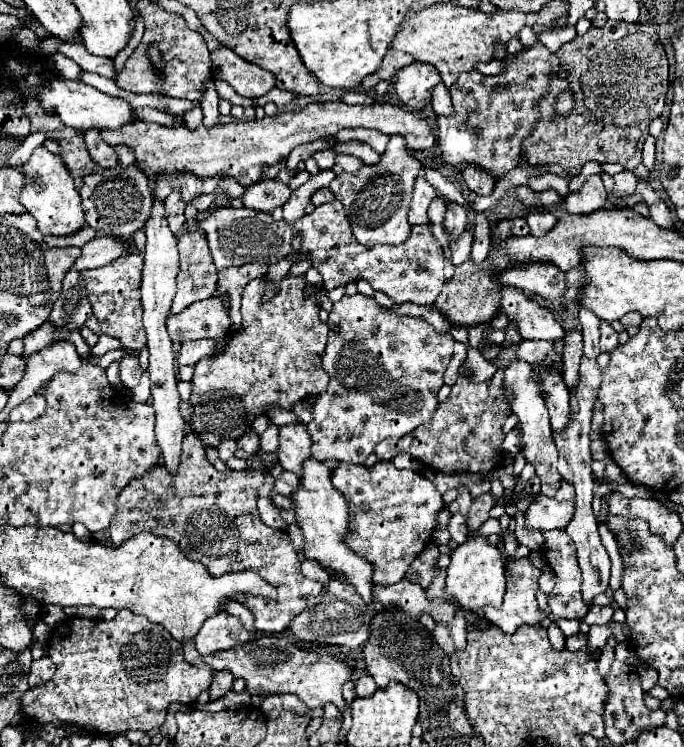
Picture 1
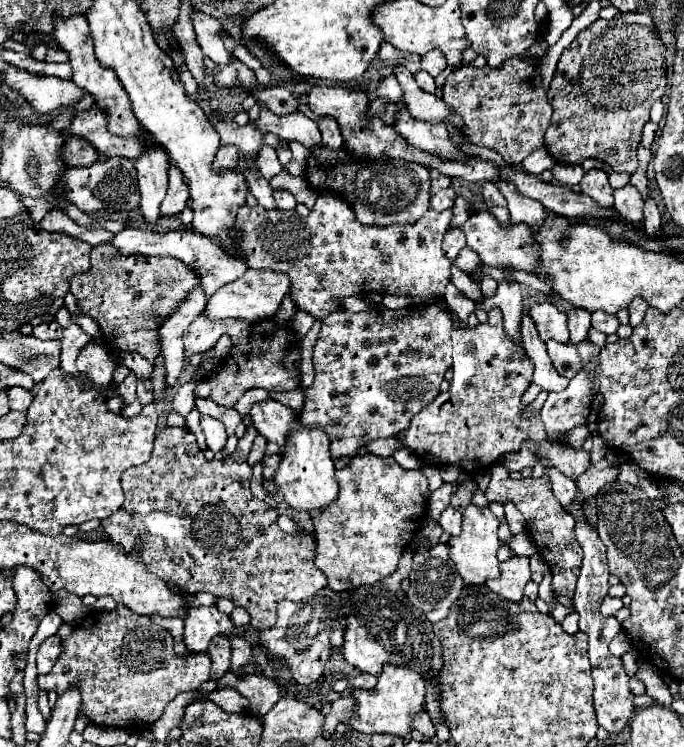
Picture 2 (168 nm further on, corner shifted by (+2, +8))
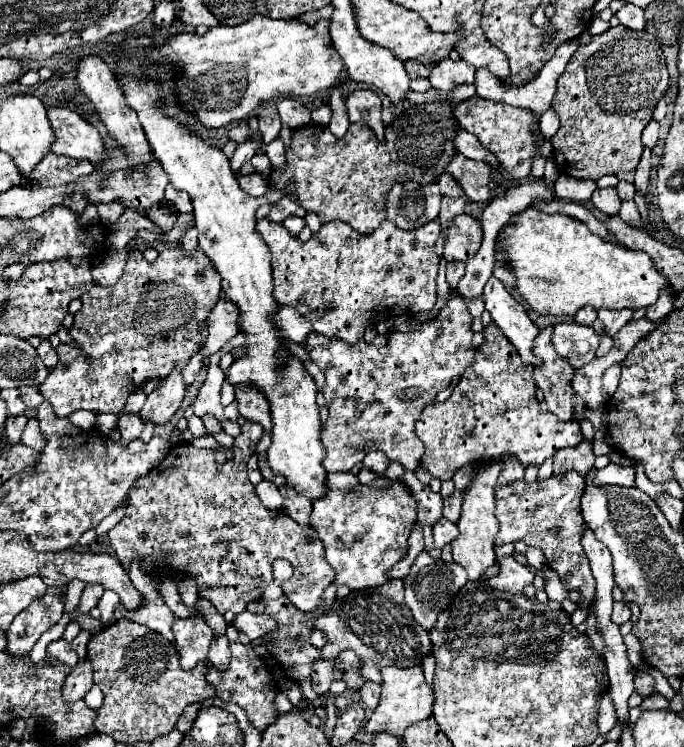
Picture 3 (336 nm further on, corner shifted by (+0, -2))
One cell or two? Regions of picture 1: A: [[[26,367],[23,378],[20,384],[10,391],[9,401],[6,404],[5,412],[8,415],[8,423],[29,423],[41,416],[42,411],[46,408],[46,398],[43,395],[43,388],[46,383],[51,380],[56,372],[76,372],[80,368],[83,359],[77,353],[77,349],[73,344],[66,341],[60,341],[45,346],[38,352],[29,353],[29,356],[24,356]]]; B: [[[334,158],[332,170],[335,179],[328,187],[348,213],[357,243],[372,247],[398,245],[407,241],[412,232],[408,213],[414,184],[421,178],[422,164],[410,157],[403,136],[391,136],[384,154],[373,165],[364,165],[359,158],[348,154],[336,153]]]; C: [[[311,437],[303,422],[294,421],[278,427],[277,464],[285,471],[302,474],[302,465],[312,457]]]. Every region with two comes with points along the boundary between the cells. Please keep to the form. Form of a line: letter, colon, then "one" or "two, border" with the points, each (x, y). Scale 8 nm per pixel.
A: two, border (42, 392), (31, 395), (6, 412)
B: two, border (364, 165), (354, 172), (342, 171), (335, 175)
C: one

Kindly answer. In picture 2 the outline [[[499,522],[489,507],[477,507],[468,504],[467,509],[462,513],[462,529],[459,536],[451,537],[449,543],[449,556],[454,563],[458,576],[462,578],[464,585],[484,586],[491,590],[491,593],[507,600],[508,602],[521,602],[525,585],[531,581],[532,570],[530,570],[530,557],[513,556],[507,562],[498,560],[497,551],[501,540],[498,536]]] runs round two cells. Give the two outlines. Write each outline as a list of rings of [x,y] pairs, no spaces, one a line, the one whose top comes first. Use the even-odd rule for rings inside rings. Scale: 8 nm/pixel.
[[[468,504],[462,513],[462,529],[459,536],[451,537],[449,543],[449,556],[454,563],[458,576],[462,578],[464,585],[484,586],[486,580],[499,577],[501,568],[497,557],[497,551],[501,540],[498,536],[499,522],[489,507],[477,507]]]
[[[515,555],[500,563],[500,568],[499,577],[486,580],[486,588],[508,602],[521,602],[526,597],[523,589],[531,581],[530,557]]]

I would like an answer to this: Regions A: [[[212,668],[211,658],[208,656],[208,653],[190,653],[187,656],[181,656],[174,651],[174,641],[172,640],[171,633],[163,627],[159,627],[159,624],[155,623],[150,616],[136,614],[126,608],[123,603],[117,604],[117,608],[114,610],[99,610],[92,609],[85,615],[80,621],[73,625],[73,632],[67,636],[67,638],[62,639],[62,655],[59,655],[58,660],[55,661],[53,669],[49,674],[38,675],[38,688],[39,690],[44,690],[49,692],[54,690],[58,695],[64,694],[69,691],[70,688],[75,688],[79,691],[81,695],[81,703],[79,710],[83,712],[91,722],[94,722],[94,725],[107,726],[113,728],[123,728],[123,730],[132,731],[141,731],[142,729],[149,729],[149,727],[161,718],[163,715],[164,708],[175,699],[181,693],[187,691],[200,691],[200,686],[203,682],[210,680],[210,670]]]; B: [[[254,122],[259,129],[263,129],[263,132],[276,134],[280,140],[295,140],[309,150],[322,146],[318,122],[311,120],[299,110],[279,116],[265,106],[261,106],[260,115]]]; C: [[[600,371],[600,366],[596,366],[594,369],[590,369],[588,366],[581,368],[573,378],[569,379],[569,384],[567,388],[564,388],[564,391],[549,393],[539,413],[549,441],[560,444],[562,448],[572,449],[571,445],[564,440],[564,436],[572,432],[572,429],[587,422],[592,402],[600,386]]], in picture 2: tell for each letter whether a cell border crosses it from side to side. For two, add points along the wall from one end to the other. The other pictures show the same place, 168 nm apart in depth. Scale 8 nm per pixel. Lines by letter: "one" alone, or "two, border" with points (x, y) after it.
A: one
B: one
C: one

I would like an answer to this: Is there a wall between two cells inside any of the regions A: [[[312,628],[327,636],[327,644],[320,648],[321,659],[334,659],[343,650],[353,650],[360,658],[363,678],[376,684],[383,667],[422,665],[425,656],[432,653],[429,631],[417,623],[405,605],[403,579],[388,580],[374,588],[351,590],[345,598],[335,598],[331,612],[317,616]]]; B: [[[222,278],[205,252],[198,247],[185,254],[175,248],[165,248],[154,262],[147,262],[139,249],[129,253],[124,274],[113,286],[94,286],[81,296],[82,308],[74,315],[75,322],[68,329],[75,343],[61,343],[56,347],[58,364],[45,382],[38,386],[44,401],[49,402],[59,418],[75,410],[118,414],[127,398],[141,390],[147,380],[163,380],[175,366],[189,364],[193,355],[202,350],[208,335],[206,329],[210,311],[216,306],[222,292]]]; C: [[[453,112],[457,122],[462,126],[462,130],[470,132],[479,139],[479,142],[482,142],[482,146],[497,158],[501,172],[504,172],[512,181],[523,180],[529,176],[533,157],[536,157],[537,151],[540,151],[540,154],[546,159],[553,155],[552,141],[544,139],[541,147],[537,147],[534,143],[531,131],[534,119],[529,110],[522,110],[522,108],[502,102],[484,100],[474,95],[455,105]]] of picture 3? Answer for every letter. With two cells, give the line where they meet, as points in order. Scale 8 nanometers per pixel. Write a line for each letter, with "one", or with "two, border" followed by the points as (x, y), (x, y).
A: one
B: one
C: one

